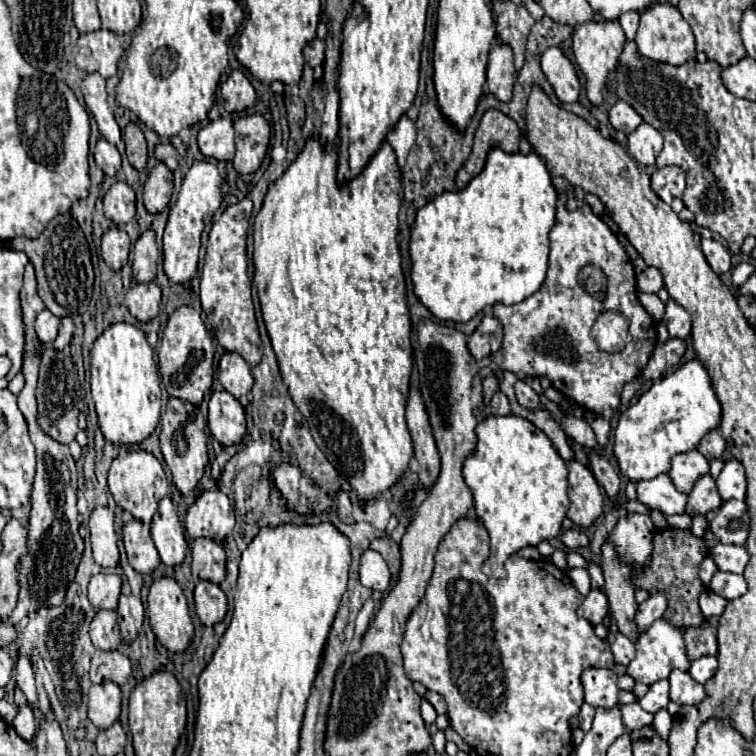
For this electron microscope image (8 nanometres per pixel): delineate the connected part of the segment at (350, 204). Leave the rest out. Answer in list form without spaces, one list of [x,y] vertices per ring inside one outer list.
[[[308,138],[298,158],[288,166],[288,170],[276,182],[272,182],[272,186],[268,188],[264,196],[262,208],[254,220],[254,268],[256,268],[254,284],[258,290],[264,324],[270,334],[274,352],[278,356],[280,374],[288,388],[288,394],[292,402],[296,404],[296,408],[302,412],[302,416],[308,420],[310,432],[318,448],[326,454],[326,458],[340,472],[340,476],[346,476],[352,492],[364,504],[372,496],[380,496],[382,492],[390,490],[402,478],[402,474],[408,468],[410,458],[414,456],[412,438],[406,426],[406,398],[410,390],[410,372],[412,372],[412,342],[410,342],[412,326],[410,326],[410,314],[408,314],[408,304],[406,304],[404,274],[400,268],[400,248],[396,242],[402,182],[400,182],[400,168],[396,162],[396,154],[388,142],[384,142],[380,150],[364,166],[364,170],[348,182],[338,182],[336,166],[338,166],[338,146],[334,144],[332,150],[328,152],[326,146],[322,146],[318,138]]]

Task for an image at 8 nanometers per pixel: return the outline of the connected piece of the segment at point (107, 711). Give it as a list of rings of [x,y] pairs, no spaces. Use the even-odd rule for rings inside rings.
[[[114,682],[96,684],[90,688],[88,718],[100,730],[110,728],[120,716],[120,688]]]

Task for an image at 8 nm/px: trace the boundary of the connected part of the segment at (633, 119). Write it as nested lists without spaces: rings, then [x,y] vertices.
[[[616,102],[610,108],[610,124],[616,128],[616,132],[632,134],[642,124],[642,118],[626,102]]]

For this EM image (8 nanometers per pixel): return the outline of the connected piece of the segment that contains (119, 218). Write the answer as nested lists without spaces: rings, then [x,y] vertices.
[[[114,182],[108,194],[104,196],[104,214],[114,224],[122,226],[134,218],[134,202],[134,190],[126,182]]]

